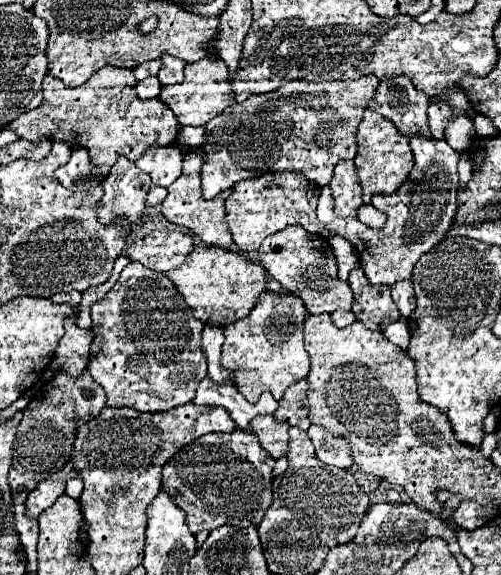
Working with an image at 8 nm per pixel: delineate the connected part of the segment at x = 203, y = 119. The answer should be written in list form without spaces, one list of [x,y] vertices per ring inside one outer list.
[[[209,42],[207,52],[209,52],[207,58],[185,66],[185,80],[181,84],[163,86],[163,90],[161,90],[159,100],[167,108],[173,110],[173,114],[177,116],[177,120],[179,120],[181,126],[205,126],[211,118],[215,118],[225,108],[229,108],[229,106],[235,104],[233,90],[231,90],[231,84],[227,80],[227,72],[229,72],[227,64],[221,62],[219,56],[215,54],[213,42]]]

